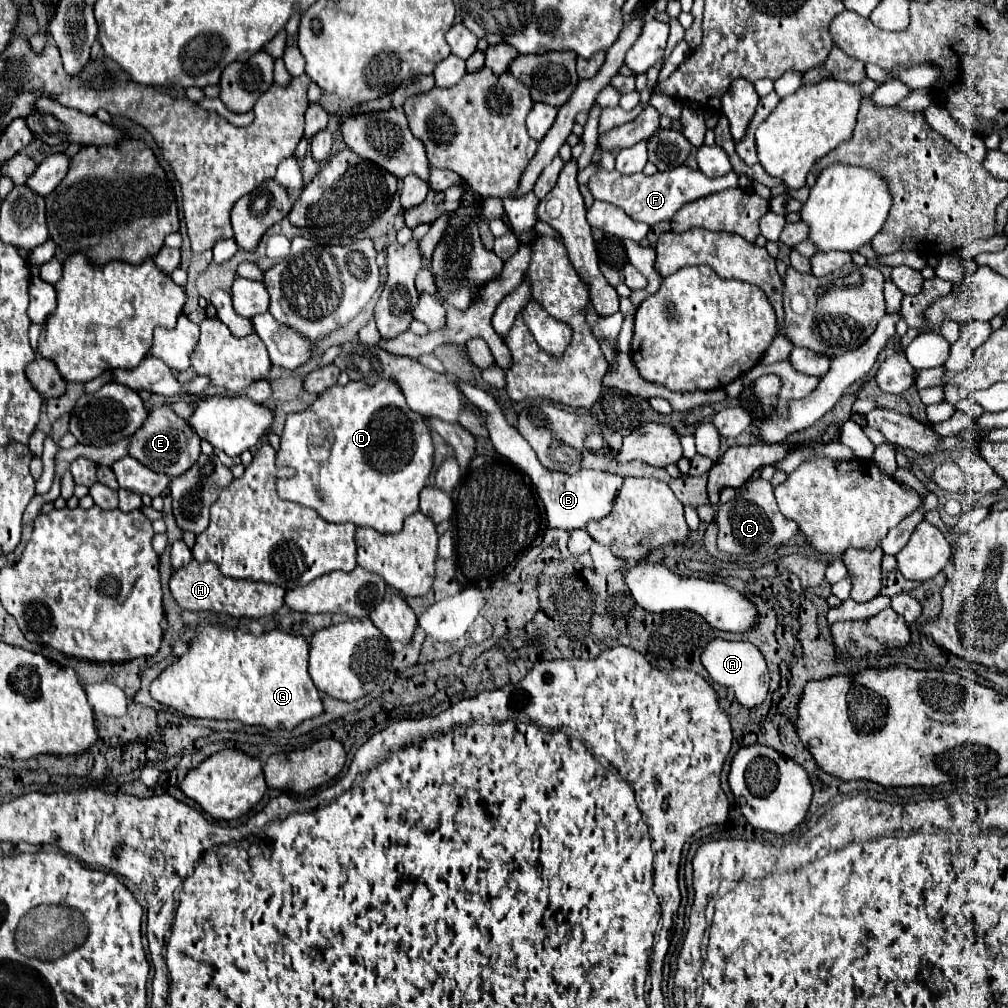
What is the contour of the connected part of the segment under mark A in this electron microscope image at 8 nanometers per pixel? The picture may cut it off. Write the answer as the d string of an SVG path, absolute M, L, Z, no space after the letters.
M713 639L701 651L701 663L715 683L733 689L735 699L741 705L751 709L751 707L757 707L765 701L767 689L769 689L769 669L767 669L763 655L759 653L759 649L753 643Z

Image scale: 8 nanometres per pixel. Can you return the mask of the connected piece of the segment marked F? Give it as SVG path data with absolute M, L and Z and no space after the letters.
M685 165L673 169L673 171L665 171L665 173L655 173L651 177L643 175L643 173L635 173L635 175L621 175L617 173L617 169L613 171L605 171L603 167L597 169L597 173L587 181L587 187L591 191L591 195L595 199L613 203L617 207L621 207L625 213L629 213L629 217L643 221L647 225L655 225L659 221L667 221L671 219L683 205L707 197L711 193L729 189L729 187L737 187L739 185L739 175L735 171L729 171L727 177L705 177L699 169L689 169Z

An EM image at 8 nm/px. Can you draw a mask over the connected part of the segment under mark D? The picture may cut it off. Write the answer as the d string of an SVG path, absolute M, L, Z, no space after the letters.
M349 381L345 387L333 385L311 407L287 417L277 465L291 469L289 477L277 481L281 499L311 507L329 523L351 521L373 527L379 533L397 533L403 527L403 519L419 509L419 491L427 485L433 469L433 441L423 415L407 407L393 381L379 381L373 387Z

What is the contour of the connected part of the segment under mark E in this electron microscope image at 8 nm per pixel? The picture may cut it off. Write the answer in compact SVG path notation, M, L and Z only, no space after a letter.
M155 405L149 409L149 417L143 421L141 429L137 429L135 435L131 435L129 443L129 455L143 463L145 467L165 473L169 477L183 475L199 457L199 437L189 429L189 421L179 417L169 405Z

